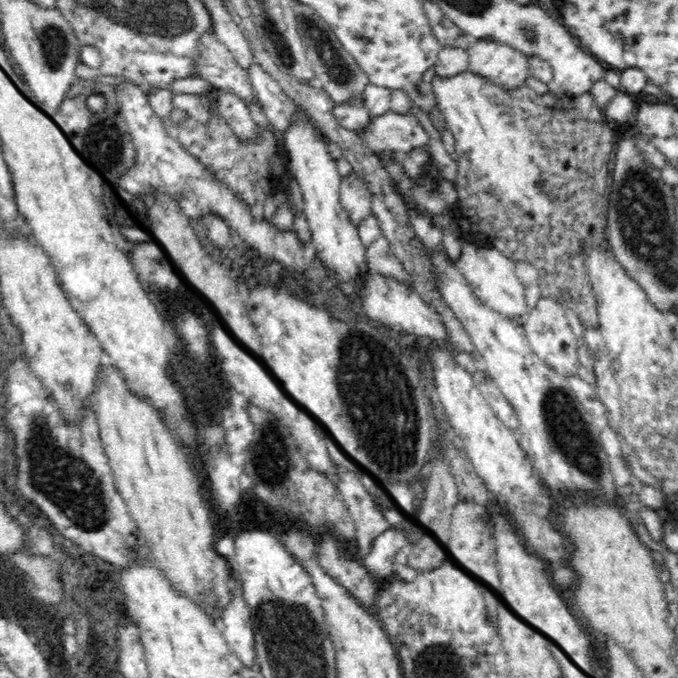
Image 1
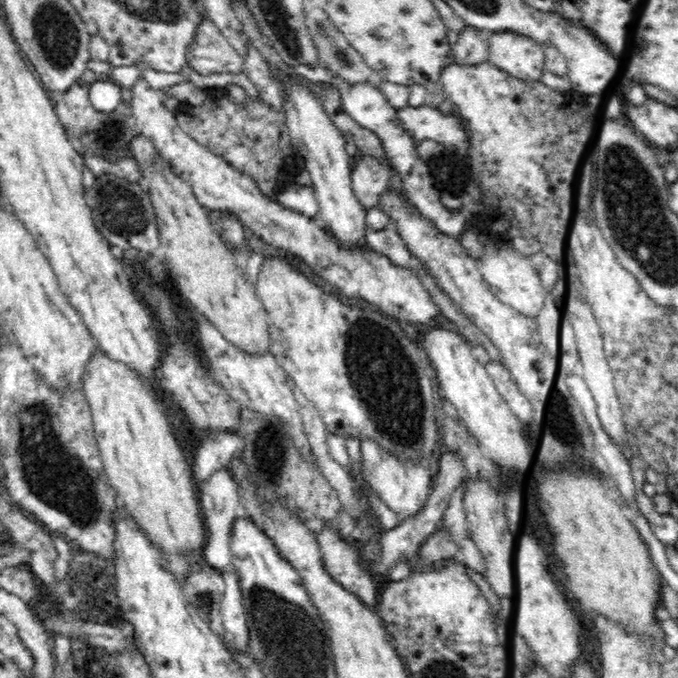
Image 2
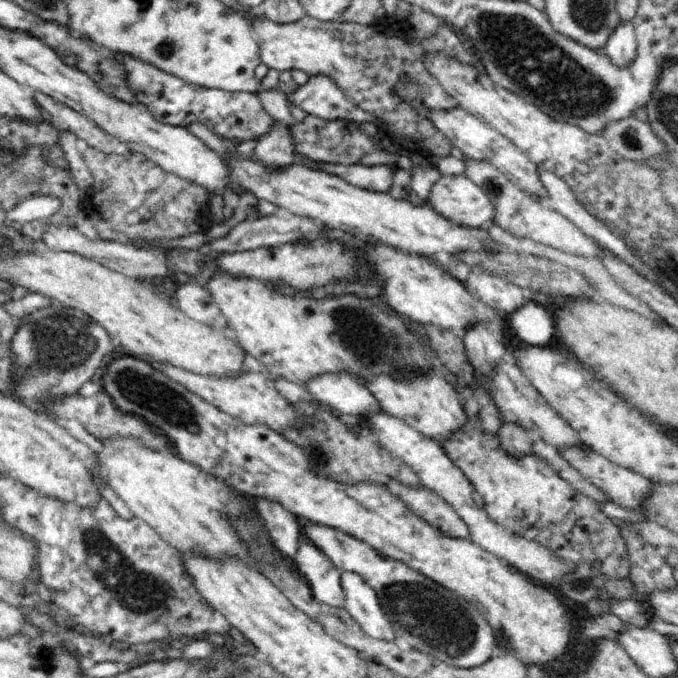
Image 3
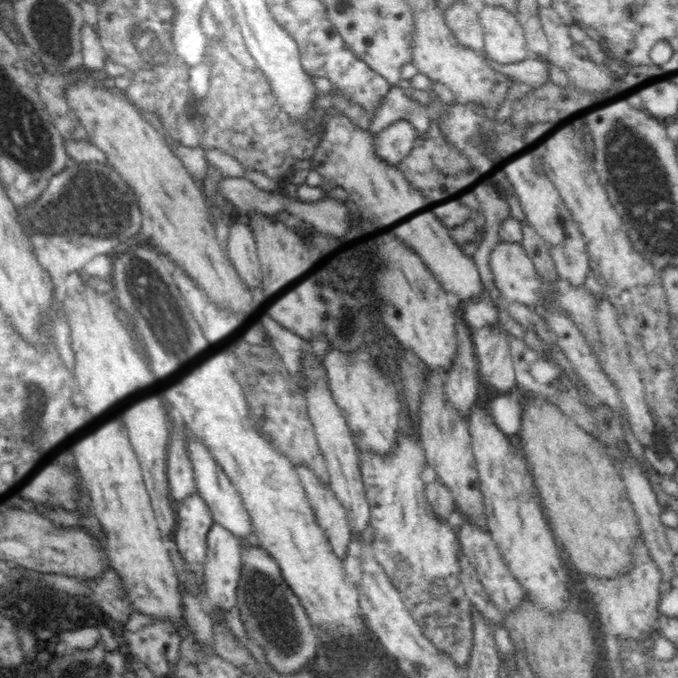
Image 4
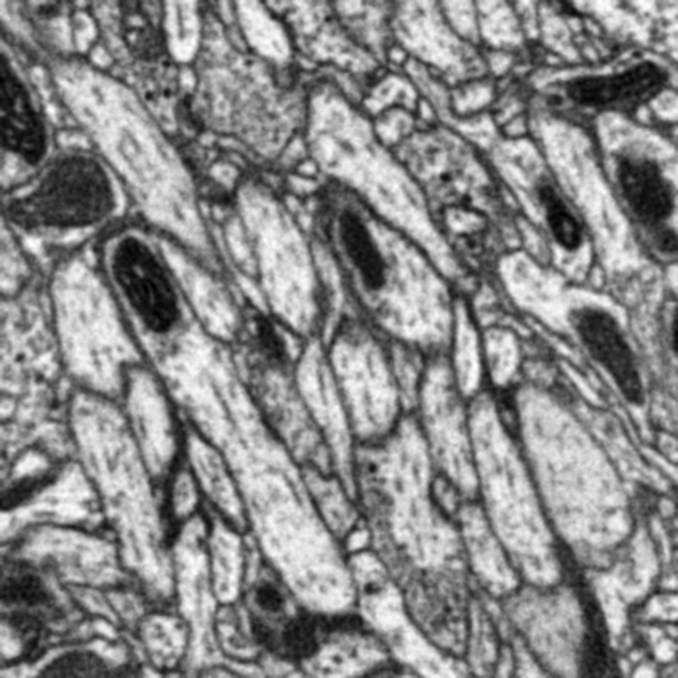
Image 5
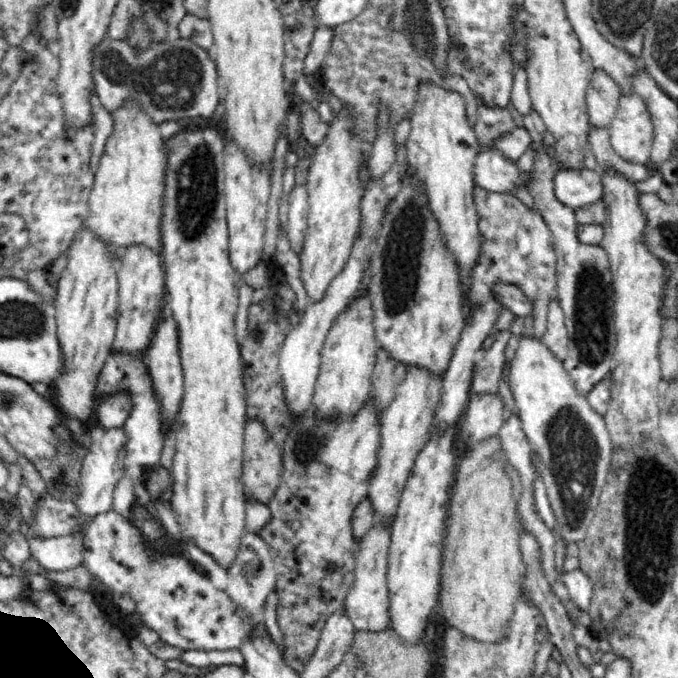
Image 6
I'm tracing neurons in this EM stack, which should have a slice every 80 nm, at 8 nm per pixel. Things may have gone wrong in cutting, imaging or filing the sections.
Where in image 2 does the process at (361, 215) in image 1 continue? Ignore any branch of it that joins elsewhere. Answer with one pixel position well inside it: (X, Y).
(370, 180)

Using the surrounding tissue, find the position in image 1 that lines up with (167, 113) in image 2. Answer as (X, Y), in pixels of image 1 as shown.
(159, 117)

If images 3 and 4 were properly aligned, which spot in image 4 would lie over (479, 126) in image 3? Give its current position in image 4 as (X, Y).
(562, 217)

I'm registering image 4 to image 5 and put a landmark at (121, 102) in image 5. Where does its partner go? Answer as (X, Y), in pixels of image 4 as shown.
(125, 108)

